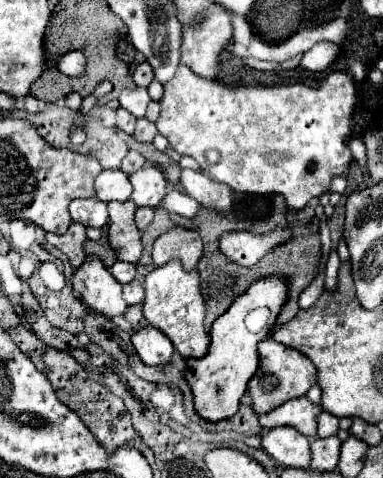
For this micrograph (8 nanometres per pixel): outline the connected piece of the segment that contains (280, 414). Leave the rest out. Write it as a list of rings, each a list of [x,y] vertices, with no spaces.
[[[305,396],[289,400],[281,404],[279,408],[261,414],[259,424],[267,430],[277,428],[277,426],[291,426],[297,432],[301,432],[307,438],[317,436],[317,414],[321,412],[321,406],[309,402]]]

